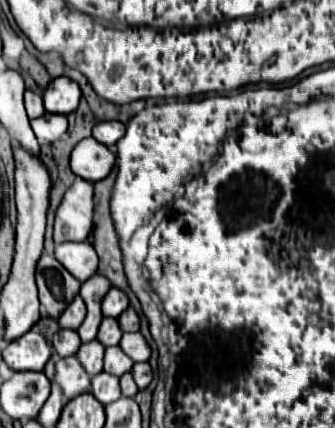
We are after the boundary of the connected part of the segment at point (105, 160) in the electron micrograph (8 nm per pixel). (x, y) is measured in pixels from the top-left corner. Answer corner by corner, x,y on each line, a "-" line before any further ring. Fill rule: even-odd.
88,137
74,147
70,157
70,167
78,177
96,183
112,171
114,161
116,157
114,153
108,151
106,145
98,143
94,137

